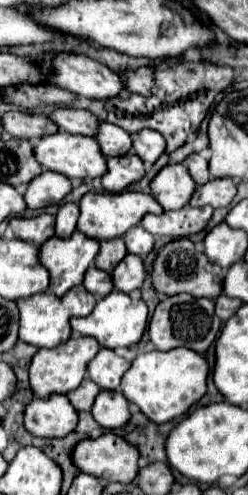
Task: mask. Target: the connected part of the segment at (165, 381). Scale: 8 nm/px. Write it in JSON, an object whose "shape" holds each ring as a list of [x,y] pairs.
{"shape":[[[185,346],[167,352],[153,350],[139,354],[133,360],[131,368],[121,380],[121,392],[131,404],[137,404],[151,422],[161,424],[183,416],[207,392],[207,374],[207,360],[201,354],[187,350]]]}

